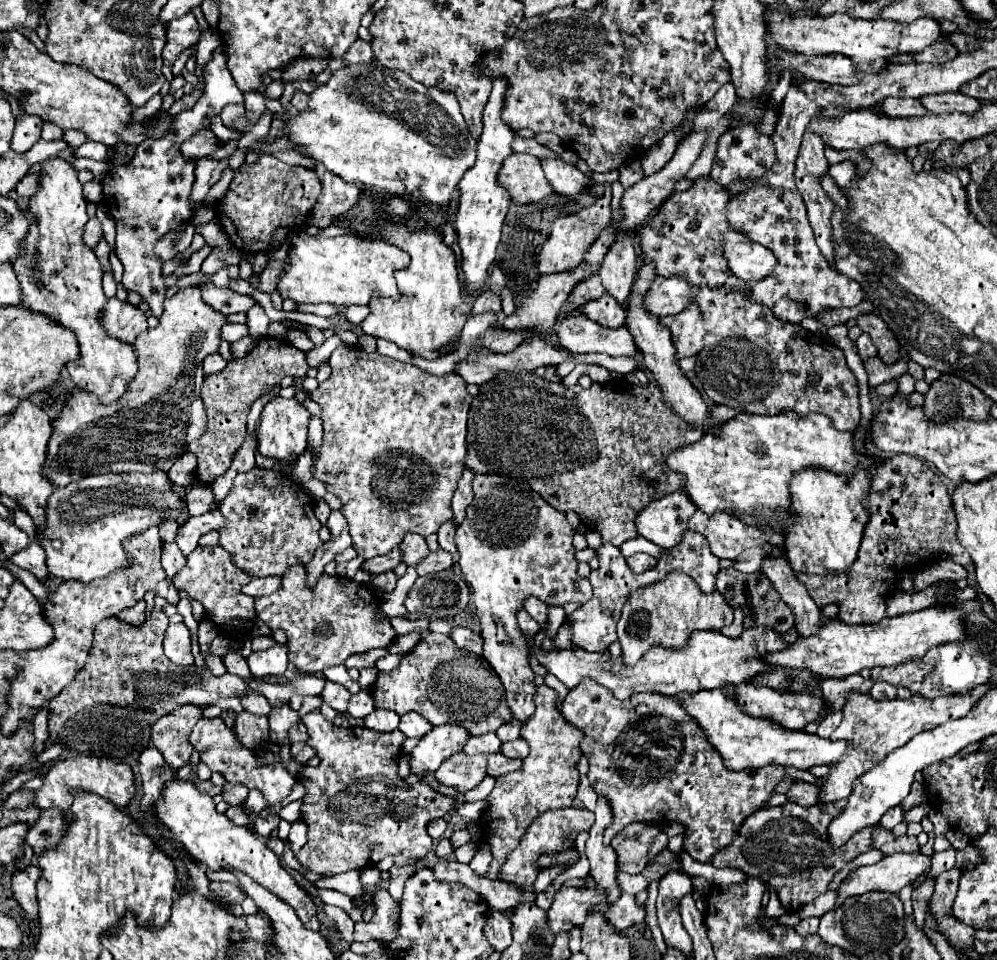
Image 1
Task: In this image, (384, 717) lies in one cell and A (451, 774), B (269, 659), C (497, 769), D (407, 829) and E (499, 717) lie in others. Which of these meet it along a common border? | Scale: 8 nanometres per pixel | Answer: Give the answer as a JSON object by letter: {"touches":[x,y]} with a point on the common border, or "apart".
{"A":"apart","B":"apart","C":"apart","D":{"touches":[379,731]},"E":{"touches":[390,709]}}

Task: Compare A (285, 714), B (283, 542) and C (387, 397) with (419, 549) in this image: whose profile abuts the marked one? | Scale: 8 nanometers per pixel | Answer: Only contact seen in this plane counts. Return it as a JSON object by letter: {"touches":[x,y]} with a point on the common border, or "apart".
{"A":"apart","B":"apart","C":{"touches":[411,532]}}

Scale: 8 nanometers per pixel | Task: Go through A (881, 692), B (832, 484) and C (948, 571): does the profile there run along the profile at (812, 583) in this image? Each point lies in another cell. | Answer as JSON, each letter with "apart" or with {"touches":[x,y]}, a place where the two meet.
{"A":"apart","B":{"touches":[860,541]},"C":{"touches":[958,563]}}

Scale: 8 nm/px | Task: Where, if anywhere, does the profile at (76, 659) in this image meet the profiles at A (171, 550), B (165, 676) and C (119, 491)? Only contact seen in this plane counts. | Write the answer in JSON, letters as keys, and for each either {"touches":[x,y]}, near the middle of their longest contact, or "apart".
{"A":{"touches":[161,561]},"B":{"touches":[86,656]},"C":{"touches":[117,568]}}

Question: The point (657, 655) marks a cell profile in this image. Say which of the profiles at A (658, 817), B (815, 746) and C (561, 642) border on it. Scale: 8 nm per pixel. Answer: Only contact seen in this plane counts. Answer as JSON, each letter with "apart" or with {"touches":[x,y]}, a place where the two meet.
{"A":{"touches":[598,684]},"B":{"touches":[698,691]},"C":{"touches":[564,649]}}

